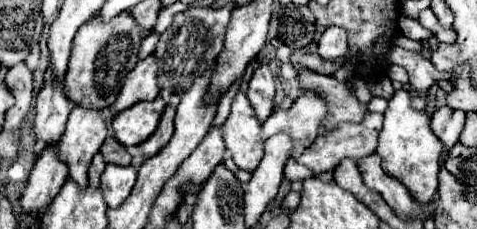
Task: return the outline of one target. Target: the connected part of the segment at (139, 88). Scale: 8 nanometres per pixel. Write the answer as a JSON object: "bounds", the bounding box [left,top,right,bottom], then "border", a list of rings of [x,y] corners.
{"bounds":[111,56,159,116],"border":[[[153,56],[137,62],[137,66],[125,76],[121,92],[117,94],[117,100],[111,106],[111,116],[115,116],[121,110],[127,110],[137,102],[155,100],[159,96],[155,76],[157,76],[157,64]]]}

